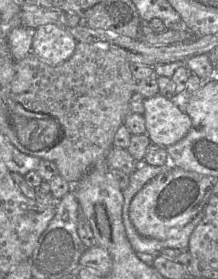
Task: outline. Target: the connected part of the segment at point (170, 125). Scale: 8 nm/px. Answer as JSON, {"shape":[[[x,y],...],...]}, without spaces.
{"shape":[[[157,94],[145,98],[143,104],[146,134],[151,143],[167,148],[190,130],[190,116],[164,96]]]}

